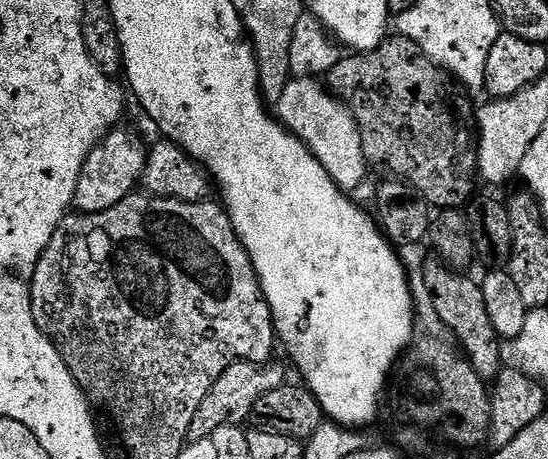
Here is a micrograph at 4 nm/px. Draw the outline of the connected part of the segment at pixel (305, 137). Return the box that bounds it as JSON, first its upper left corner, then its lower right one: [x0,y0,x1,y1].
[275,77,367,193]

